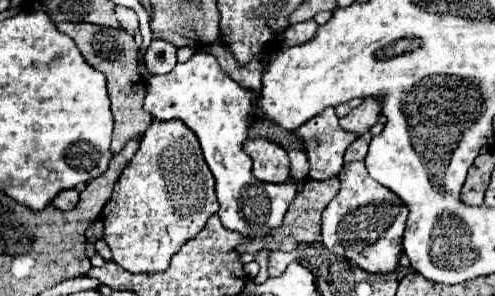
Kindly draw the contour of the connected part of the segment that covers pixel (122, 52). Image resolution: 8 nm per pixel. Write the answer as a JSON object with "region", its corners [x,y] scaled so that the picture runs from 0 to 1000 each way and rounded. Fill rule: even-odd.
{"region":[[[160,74],[160,81],[115,81],[115,95],[143,122],[156,149],[156,162],[164,169],[168,196],[176,203],[176,216],[184,216],[192,236],[208,243],[216,264],[216,297],[220,297],[220,331],[224,331],[224,378],[232,392],[232,446],[228,446],[228,486],[224,486],[224,514],[236,520],[244,514],[244,500],[273,466],[277,453],[289,453],[297,439],[297,426],[309,412],[309,392],[301,378],[289,372],[289,338],[293,338],[293,270],[289,257],[277,243],[277,176],[281,155],[273,149],[269,122],[244,95],[212,95],[212,88],[196,88],[196,81],[176,81],[176,74]]]}

